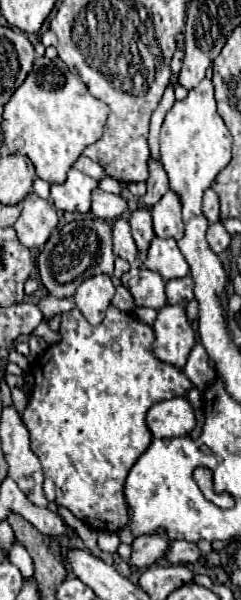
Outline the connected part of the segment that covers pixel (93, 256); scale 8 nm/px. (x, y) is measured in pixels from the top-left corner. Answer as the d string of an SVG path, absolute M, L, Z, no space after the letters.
M82 218L66 224L54 232L44 248L38 254L38 272L40 280L46 286L50 296L72 298L74 290L94 274L112 276L114 270L114 252L112 252L112 228L102 218Z

